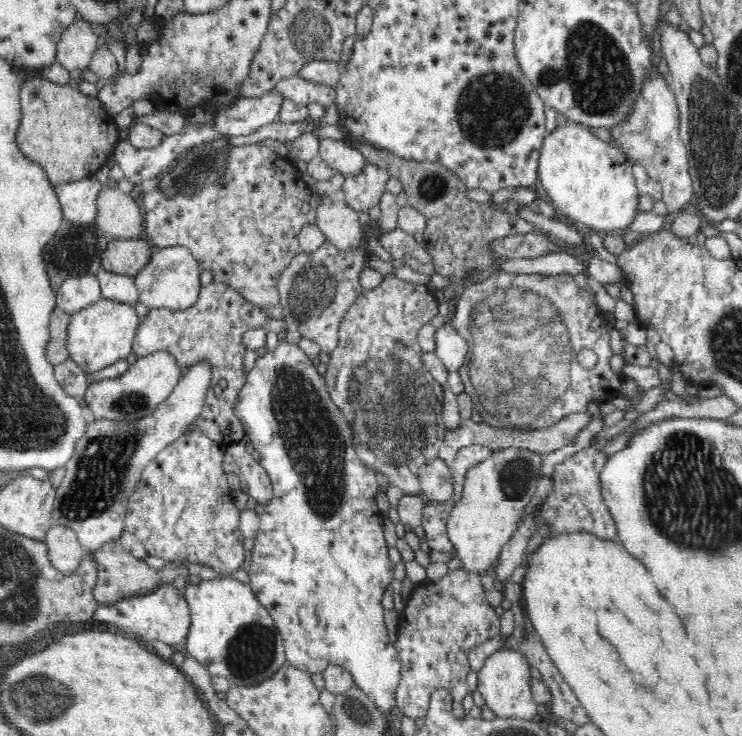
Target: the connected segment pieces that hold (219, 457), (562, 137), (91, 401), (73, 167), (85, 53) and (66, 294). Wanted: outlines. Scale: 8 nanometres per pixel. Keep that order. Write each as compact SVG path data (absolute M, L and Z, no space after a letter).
M190 424L182 436L161 449L142 470L140 482L128 498L125 530L144 544L150 557L160 557L174 563L200 562L229 577L245 564L244 536L238 526L241 510L230 495L226 473L221 467L225 453L224 446L208 438L195 424Z
M567 122L548 133L540 146L538 180L550 204L588 232L628 228L639 210L633 163L616 147L596 138L581 123Z
M156 350L148 356L138 357L119 377L89 384L80 401L86 402L87 408L84 412L89 418L135 421L143 415L153 413L156 407L170 396L180 378L181 370L175 356L170 352Z
M34 74L30 76L29 81L20 84L19 96L22 120L16 134L16 143L24 156L38 163L46 171L54 187L94 176L106 164L107 159L113 154L114 147L121 140L114 116L103 108L97 98L84 96L69 84L53 84L50 80Z
M75 19L69 24L56 47L56 59L66 70L89 68L96 47L100 44L99 33L86 21Z
M84 274L64 280L56 290L56 306L69 315L101 298L101 286L96 276Z

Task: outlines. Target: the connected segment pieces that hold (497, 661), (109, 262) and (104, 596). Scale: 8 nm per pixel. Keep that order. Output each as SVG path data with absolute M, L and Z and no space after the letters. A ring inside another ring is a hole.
M515 645L502 648L488 656L478 672L478 692L484 702L498 718L512 718L517 720L530 720L536 716L538 703L534 701L531 693L531 664L527 657Z
M108 238L106 240L116 240L116 242L108 242L108 244L104 244L102 258L100 258L99 262L102 269L134 278L136 274L148 264L152 254L150 252L149 241L142 241L139 238L123 240Z
M119 540L104 544L92 554L98 565L98 582L93 588L93 595L98 605L112 605L126 598L137 598L139 594L148 594L150 590L154 590L154 586L160 584L159 574L148 568L143 560L127 552ZM154 576L156 576L156 584L154 584Z

